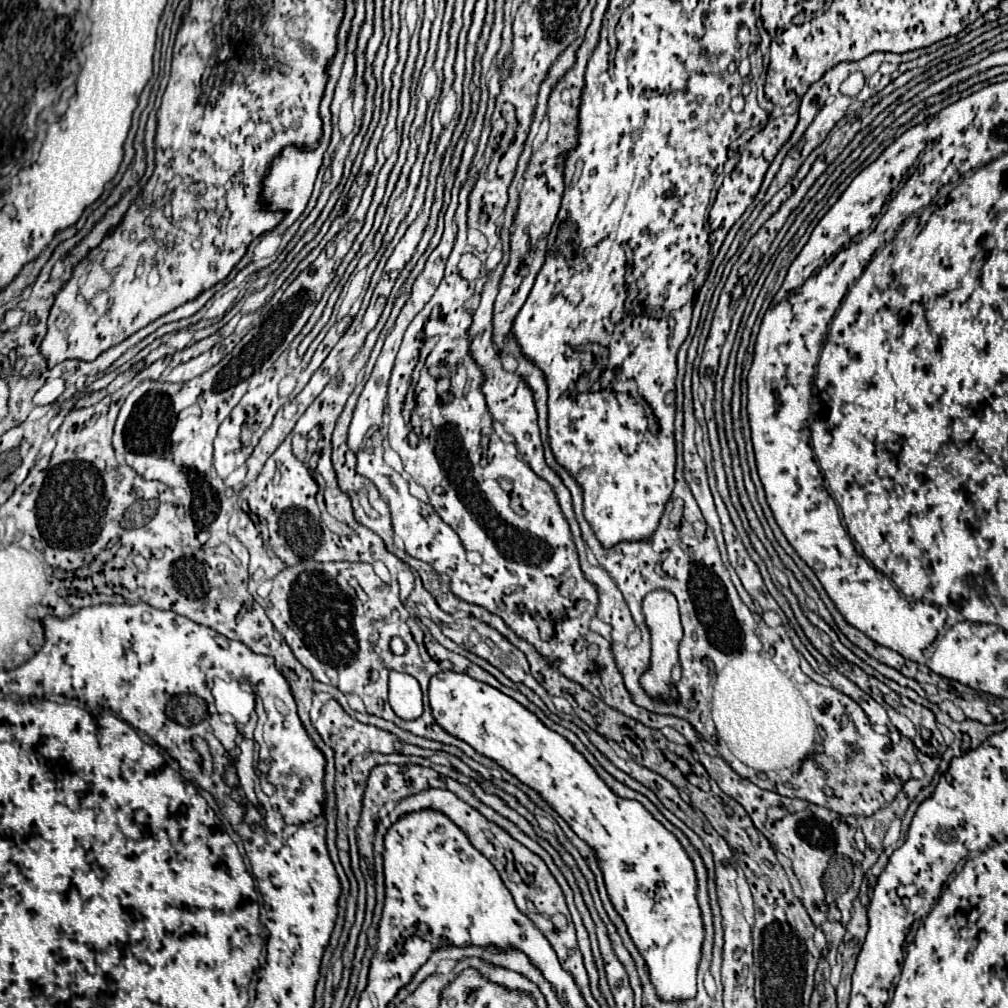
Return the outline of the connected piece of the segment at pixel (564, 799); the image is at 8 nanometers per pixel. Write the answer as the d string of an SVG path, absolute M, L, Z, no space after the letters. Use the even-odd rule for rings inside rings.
M444 672L438 684L438 674L430 680L428 700L432 706L434 720L452 736L468 742L476 752L492 758L498 766L506 768L520 782L534 788L568 824L570 828L588 842L596 856L600 870L604 874L608 896L616 912L624 918L628 932L644 956L650 972L650 980L662 1000L688 1000L696 996L696 968L700 962L700 948L704 940L702 916L696 902L696 872L692 860L680 846L680 842L654 820L646 808L636 800L626 800L616 796L596 774L596 770L586 762L586 758L560 734L546 728L536 714L516 702L512 696L496 690L490 684L478 682L466 674Z

